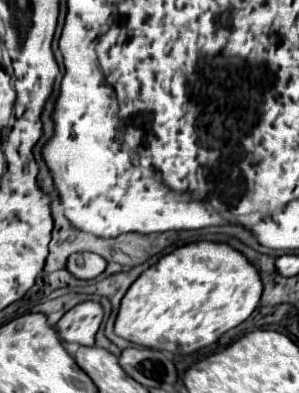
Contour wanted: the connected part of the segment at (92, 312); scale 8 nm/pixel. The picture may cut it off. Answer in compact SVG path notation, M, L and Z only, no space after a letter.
M80 302L70 308L56 324L58 336L66 342L94 346L94 336L102 322L102 306L98 302Z

